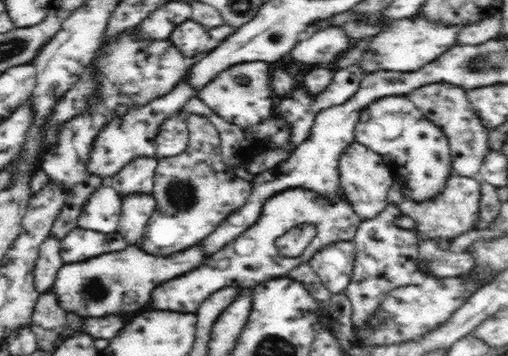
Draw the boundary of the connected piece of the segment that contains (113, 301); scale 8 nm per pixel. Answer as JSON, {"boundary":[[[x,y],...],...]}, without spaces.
{"boundary":[[[200,242],[170,254],[157,256],[149,254],[138,246],[128,245],[119,252],[101,254],[85,262],[64,264],[56,274],[52,292],[57,297],[59,306],[70,316],[83,319],[103,318],[111,314],[131,314],[147,309],[152,290],[173,278],[193,271],[208,256]]]}

